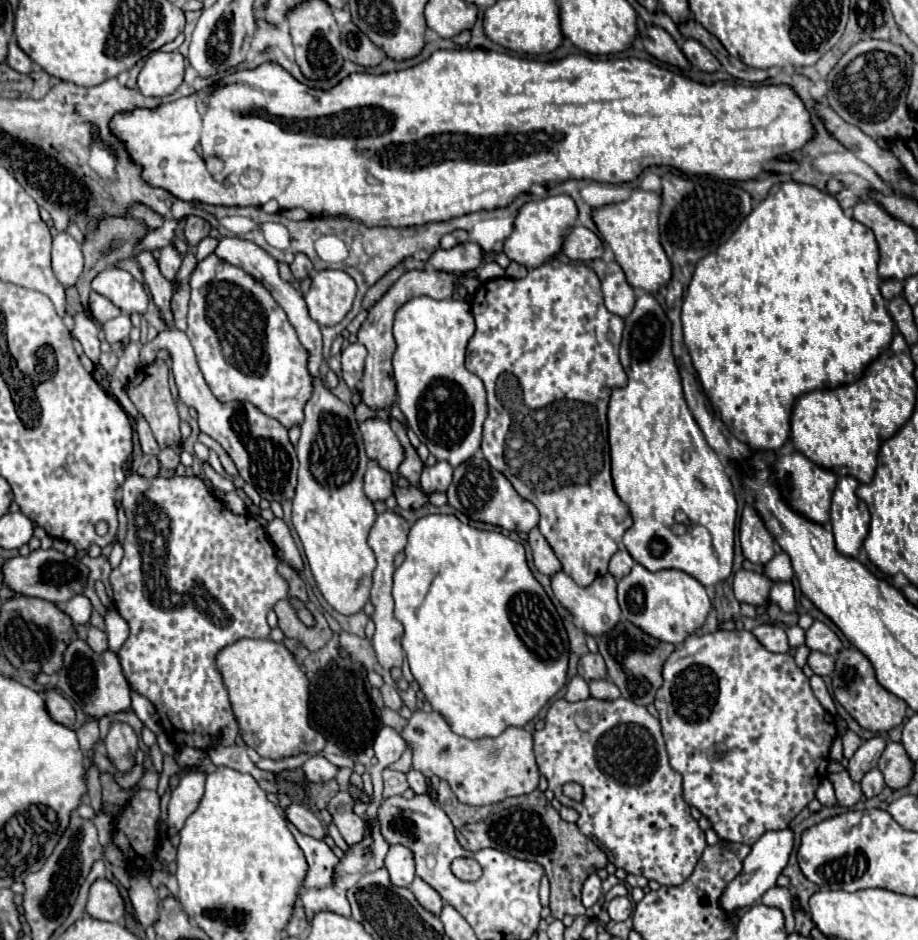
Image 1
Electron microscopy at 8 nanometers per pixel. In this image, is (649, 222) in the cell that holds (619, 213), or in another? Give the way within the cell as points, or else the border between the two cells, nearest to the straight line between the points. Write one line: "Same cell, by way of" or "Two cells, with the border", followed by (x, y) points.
Same cell, by way of (631, 224), (637, 215)

